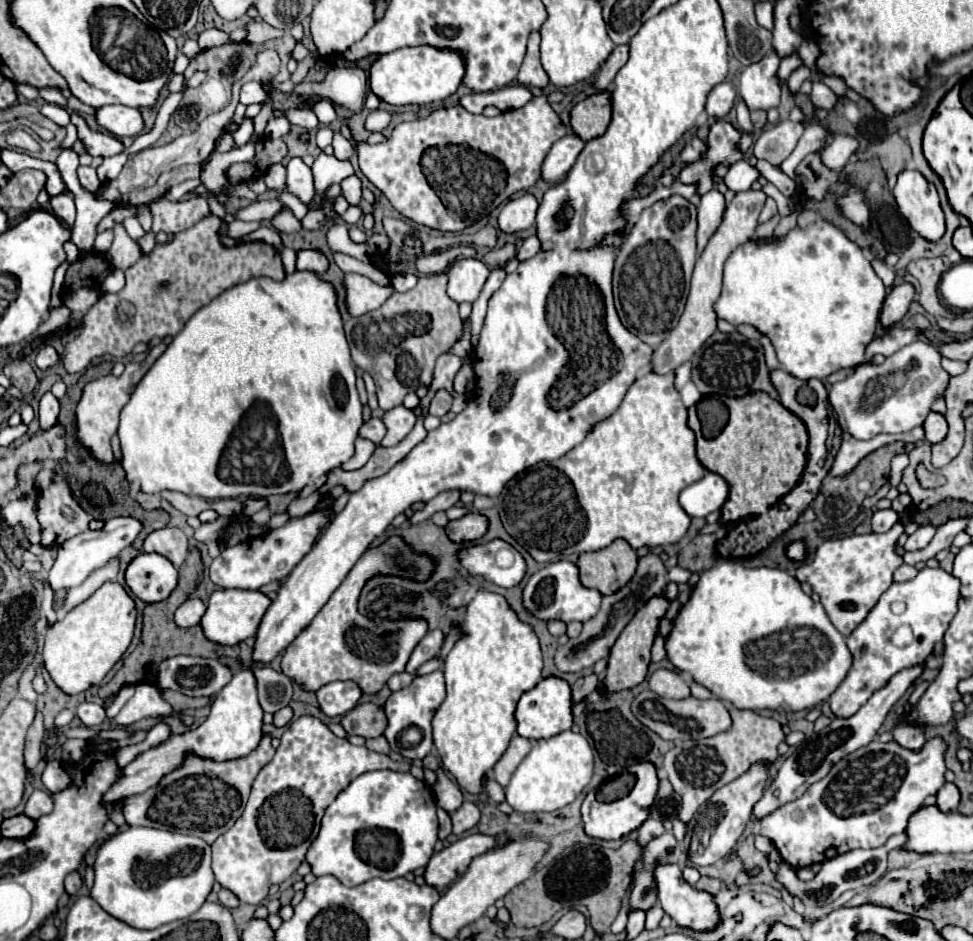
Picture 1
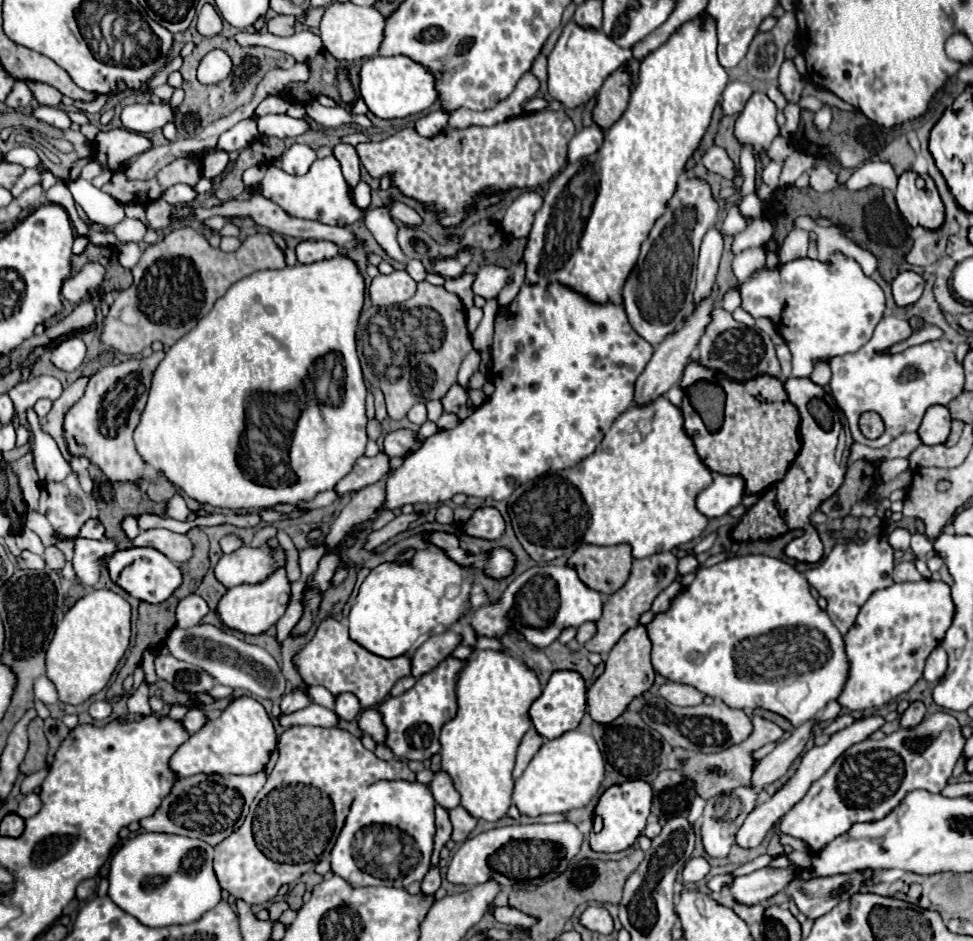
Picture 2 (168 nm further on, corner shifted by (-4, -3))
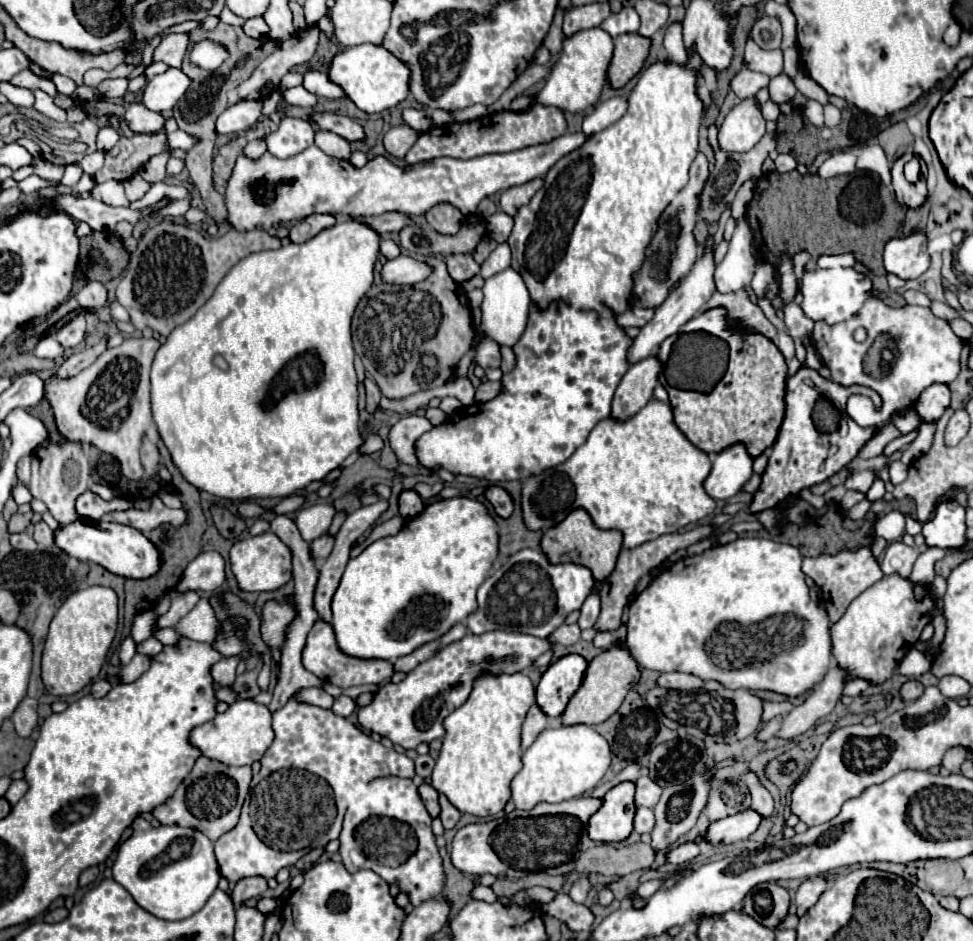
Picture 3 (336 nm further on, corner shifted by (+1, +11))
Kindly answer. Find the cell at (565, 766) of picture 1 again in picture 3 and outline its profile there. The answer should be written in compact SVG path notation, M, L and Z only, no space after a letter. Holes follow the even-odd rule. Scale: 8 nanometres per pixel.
M559 725L541 731L521 761L523 769L511 781L511 799L517 809L533 809L541 801L559 803L593 791L611 765L611 749L591 725Z

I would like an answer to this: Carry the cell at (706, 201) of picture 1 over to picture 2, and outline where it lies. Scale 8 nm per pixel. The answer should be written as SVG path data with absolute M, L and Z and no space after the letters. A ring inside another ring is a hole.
M710 229L704 235L702 247L700 247L700 259L698 259L698 281L696 281L696 291L694 291L694 307L696 303L708 299L712 295L712 287L718 275L720 267L720 257L722 257L722 235L718 229Z

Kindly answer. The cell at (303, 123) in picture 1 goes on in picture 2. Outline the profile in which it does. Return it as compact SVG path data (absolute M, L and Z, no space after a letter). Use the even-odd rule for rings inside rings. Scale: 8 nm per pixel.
M264 115L264 117L256 117L256 123L262 135L274 135L280 139L298 137L304 131L308 131L306 119L292 119L288 115Z

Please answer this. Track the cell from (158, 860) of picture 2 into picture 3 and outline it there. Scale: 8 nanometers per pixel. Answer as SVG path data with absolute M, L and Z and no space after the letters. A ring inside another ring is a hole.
M159 825L159 827L151 827L149 831L135 831L129 839L119 843L111 871L113 871L113 879L119 885L123 885L147 913L169 921L185 919L197 913L211 897L211 893L217 889L221 877L213 855L213 843L201 831L179 825Z

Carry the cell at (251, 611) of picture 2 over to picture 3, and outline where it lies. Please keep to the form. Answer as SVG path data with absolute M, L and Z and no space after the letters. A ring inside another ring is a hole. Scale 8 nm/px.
M271 531L237 541L231 547L231 571L237 579L241 591L261 593L261 591L277 591L291 579L291 551L289 547Z

